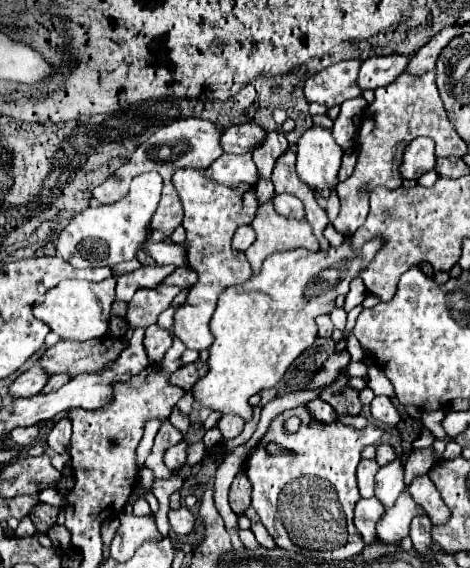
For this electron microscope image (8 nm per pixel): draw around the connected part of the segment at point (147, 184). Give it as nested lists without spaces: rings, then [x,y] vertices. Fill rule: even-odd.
[[[143,173],[137,175],[131,183],[129,193],[111,205],[97,205],[87,207],[85,211],[77,213],[69,225],[59,233],[57,239],[57,255],[61,255],[67,263],[77,269],[97,267],[97,265],[115,265],[121,261],[129,261],[135,257],[137,249],[147,249],[149,255],[157,265],[187,265],[187,251],[179,245],[165,245],[165,243],[151,243],[149,241],[149,217],[155,213],[157,203],[161,197],[161,177],[159,173]]]

